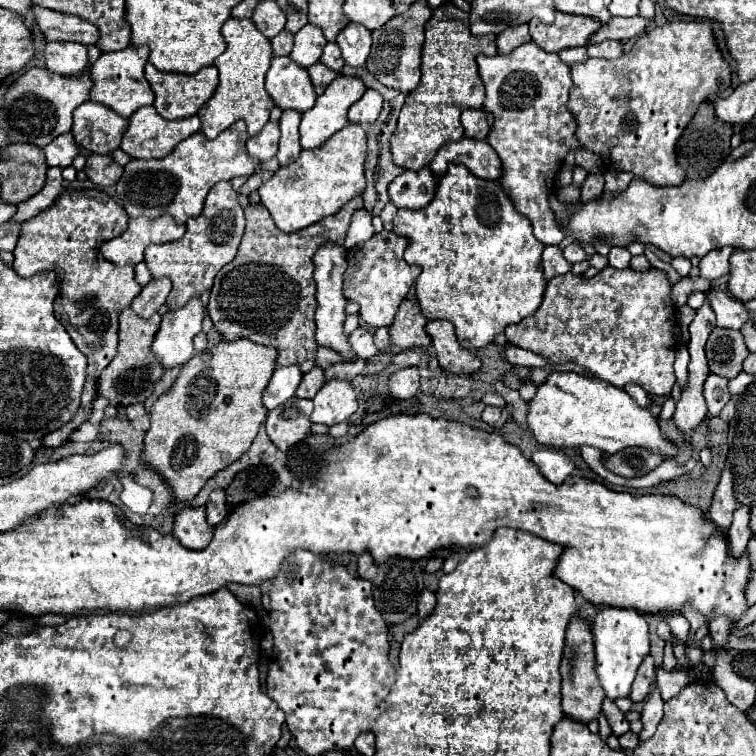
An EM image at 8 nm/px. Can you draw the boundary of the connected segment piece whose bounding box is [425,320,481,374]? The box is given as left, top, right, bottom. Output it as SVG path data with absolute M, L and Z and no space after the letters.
M435 320L435 322L427 322L425 328L427 328L425 332L429 332L431 338L431 348L435 350L439 366L443 370L457 374L457 372L473 372L481 368L481 362L475 358L475 354L459 346L453 324L445 320Z

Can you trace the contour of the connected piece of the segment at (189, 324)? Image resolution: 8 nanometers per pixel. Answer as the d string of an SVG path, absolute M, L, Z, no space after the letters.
M193 298L181 310L167 312L161 318L161 326L151 344L151 352L165 372L191 360L195 352L193 336L201 332L203 314L203 302Z

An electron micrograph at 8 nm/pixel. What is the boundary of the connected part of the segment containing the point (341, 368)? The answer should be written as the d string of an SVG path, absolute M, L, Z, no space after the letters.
M347 360L347 362L341 362L341 364L329 366L325 370L325 380L331 380L331 378L353 380L365 370L365 366L367 366L367 360Z

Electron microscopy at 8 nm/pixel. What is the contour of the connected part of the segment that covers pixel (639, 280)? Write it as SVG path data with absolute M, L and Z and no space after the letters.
M607 266L603 268L601 272L597 272L593 278L585 278L585 276L575 276L571 272L567 274L561 274L561 276L555 276L547 282L547 288L545 288L545 294L543 294L543 302L541 306L537 308L537 312L533 316L527 316L525 320L517 322L517 324L509 324L505 328L505 336L511 344L519 346L519 348L525 348L525 350L531 350L535 352L537 356L545 358L551 366L553 364L565 364L565 362L575 362L579 364L581 368L589 370L591 374L599 376L601 380L617 386L617 388L625 388L625 384L629 382L635 382L639 384L647 394L651 396L669 396L673 386L675 386L675 372L673 372L673 362L675 362L675 352L677 352L677 336L675 336L675 326L677 326L677 308L673 306L671 302L671 284L667 280L667 274L663 270L647 270L647 272L635 272L633 268L625 268L625 270L617 270L613 266Z

